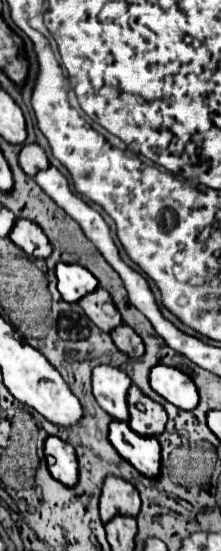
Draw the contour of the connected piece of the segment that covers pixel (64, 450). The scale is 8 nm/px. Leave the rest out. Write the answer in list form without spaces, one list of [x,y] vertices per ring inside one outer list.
[[[49,436],[45,442],[45,458],[47,468],[55,480],[65,484],[67,488],[73,488],[79,482],[79,466],[75,448],[55,436]]]

